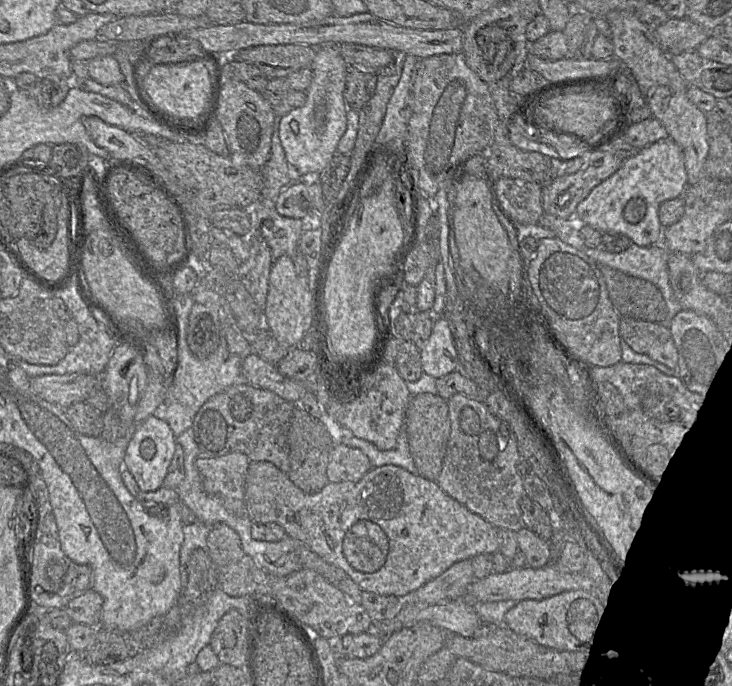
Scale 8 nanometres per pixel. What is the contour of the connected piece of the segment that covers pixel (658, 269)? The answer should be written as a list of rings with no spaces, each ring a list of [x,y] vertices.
[[[631,244],[626,250],[620,253],[611,253],[601,247],[589,248],[585,247],[583,251],[587,256],[592,258],[597,264],[604,264],[628,275],[644,279],[651,282],[662,293],[662,296],[667,306],[667,317],[662,322],[658,323],[667,328],[670,328],[673,318],[682,311],[682,307],[675,297],[673,289],[670,284],[669,270],[668,270],[668,256],[669,252],[663,245],[651,245],[641,247],[636,244]]]

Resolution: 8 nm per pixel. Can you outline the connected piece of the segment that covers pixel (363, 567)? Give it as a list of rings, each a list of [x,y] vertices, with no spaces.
[[[252,461],[248,466],[245,478],[245,504],[248,510],[248,517],[252,522],[260,522],[264,525],[270,522],[278,523],[284,528],[286,535],[299,540],[326,562],[344,570],[362,591],[369,591],[383,596],[396,596],[400,599],[408,599],[416,590],[443,574],[453,564],[462,560],[470,560],[481,554],[493,555],[500,550],[498,528],[450,497],[439,487],[437,482],[429,481],[418,474],[412,474],[396,465],[384,465],[372,468],[358,481],[336,483],[328,481],[319,492],[308,494],[290,480],[288,473],[281,471],[273,463],[268,461]]]

